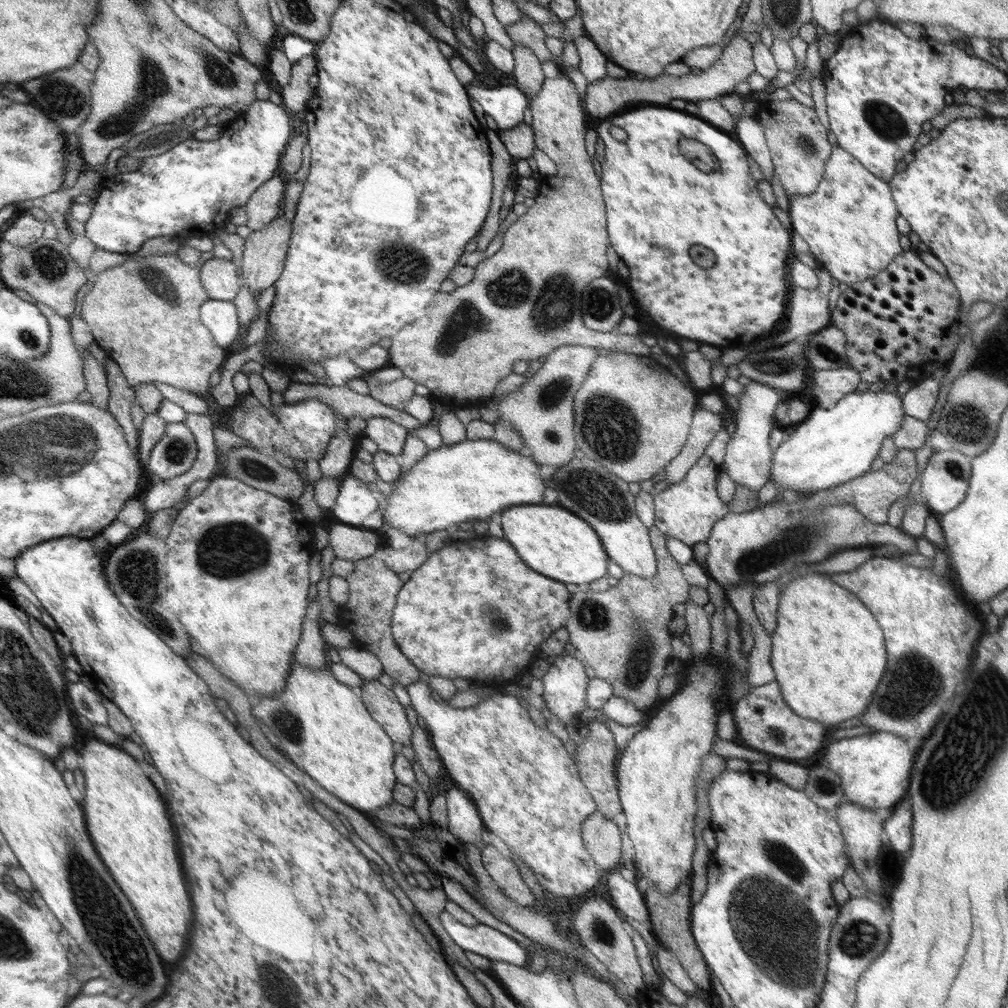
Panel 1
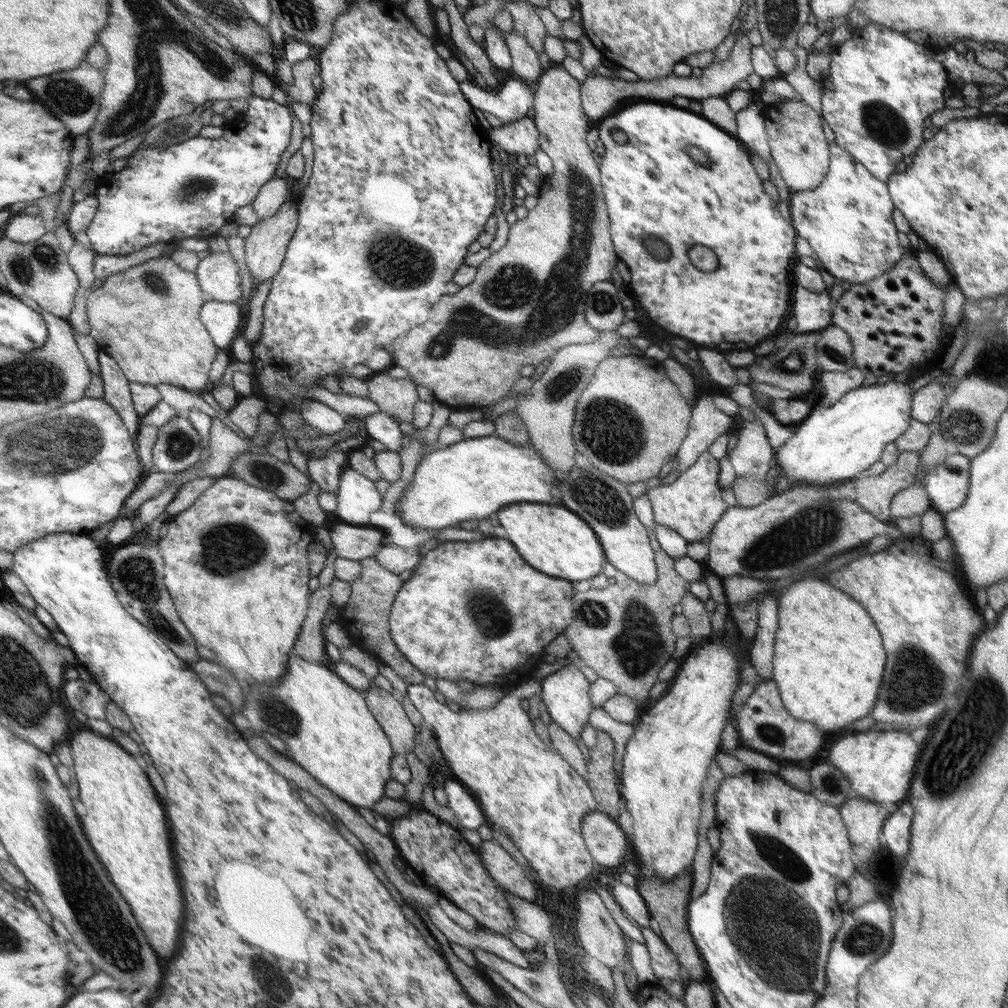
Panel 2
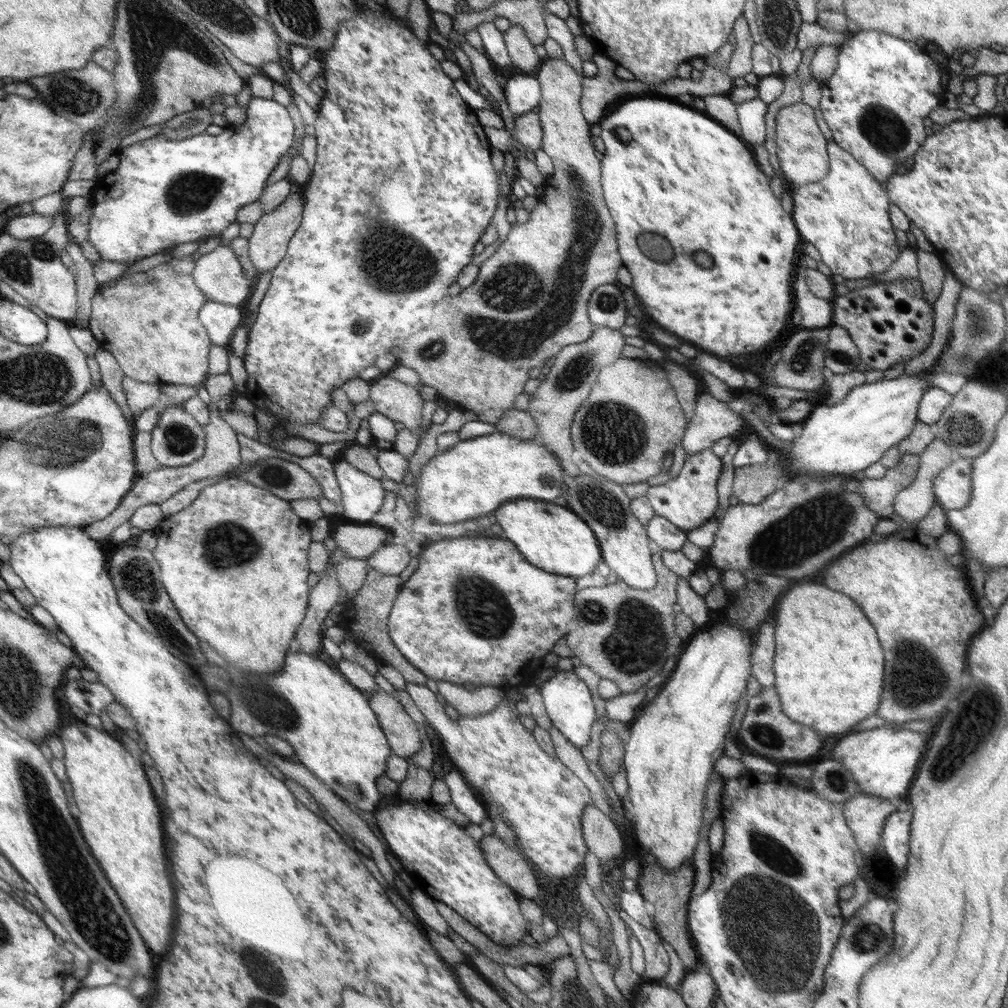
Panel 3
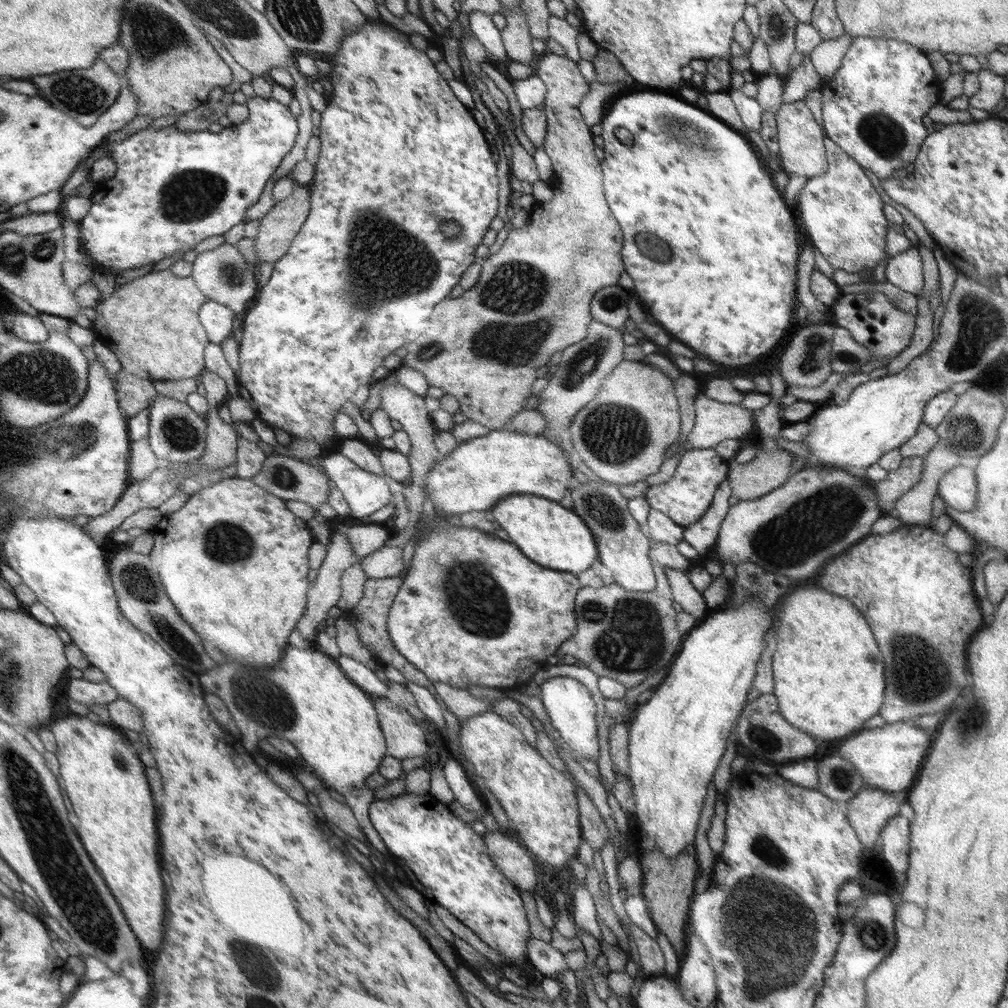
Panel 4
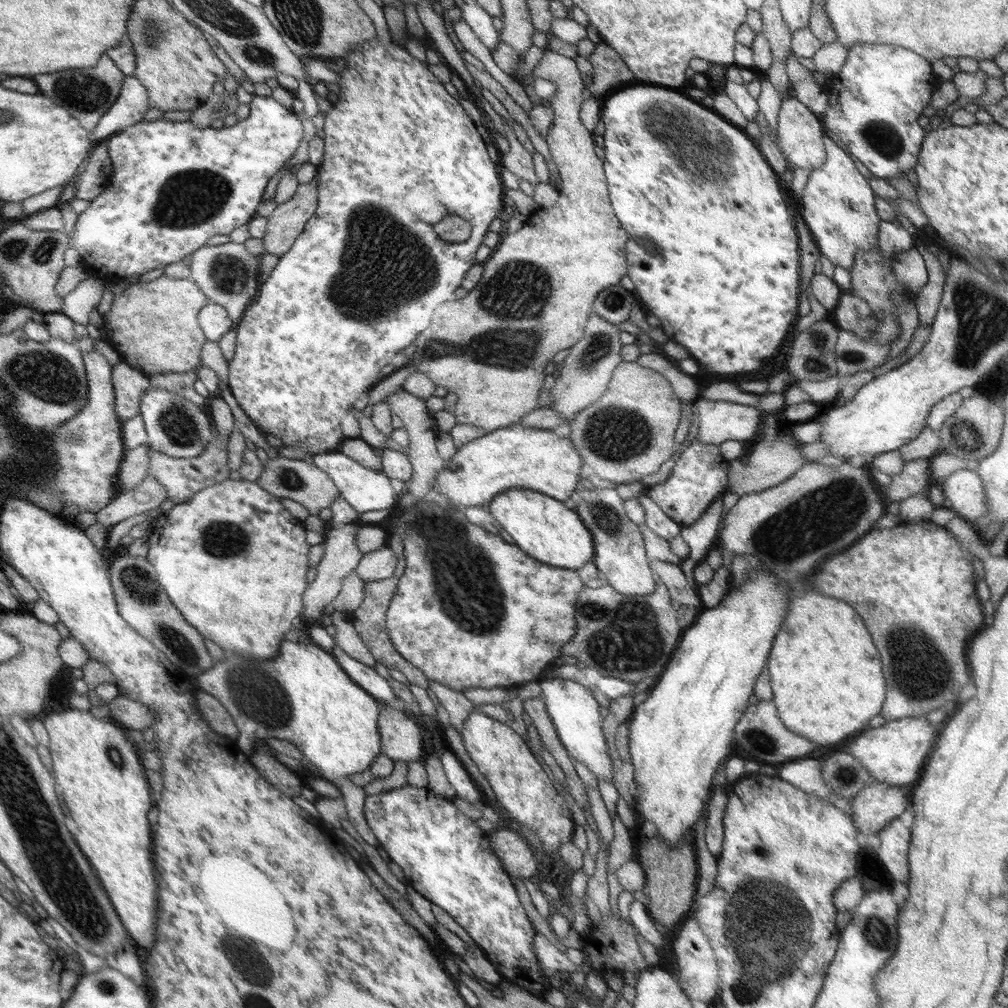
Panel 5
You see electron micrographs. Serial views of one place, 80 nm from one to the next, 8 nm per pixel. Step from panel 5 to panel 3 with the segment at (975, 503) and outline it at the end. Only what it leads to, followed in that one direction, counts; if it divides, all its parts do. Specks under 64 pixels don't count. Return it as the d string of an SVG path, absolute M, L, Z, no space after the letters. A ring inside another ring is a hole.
M963 457L953 460L933 480L931 492L943 511L965 508L970 502L973 467Z

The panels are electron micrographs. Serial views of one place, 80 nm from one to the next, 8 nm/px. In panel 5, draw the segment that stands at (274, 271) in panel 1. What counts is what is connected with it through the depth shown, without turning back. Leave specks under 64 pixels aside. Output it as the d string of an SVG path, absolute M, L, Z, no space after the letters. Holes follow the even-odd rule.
M314 178L311 182L299 185L289 200L277 205L271 215L267 216L265 236L261 238L263 254L279 257L285 254L317 208L318 182Z

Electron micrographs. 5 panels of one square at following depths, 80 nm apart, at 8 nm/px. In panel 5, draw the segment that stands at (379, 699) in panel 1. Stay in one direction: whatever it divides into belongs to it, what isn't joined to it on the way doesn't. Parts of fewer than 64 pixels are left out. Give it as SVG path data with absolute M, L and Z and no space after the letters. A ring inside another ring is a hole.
M385 703L379 710L378 734L381 753L393 761L417 761L422 758L422 739L419 728L403 714Z

